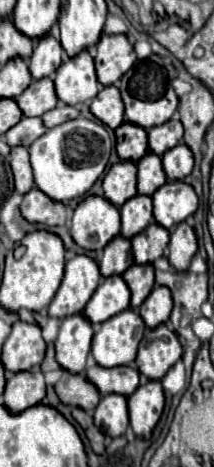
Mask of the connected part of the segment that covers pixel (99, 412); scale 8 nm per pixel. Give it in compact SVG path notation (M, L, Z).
M109 393L101 399L95 413L95 425L109 437L119 437L129 427L127 415L127 397L119 393Z

